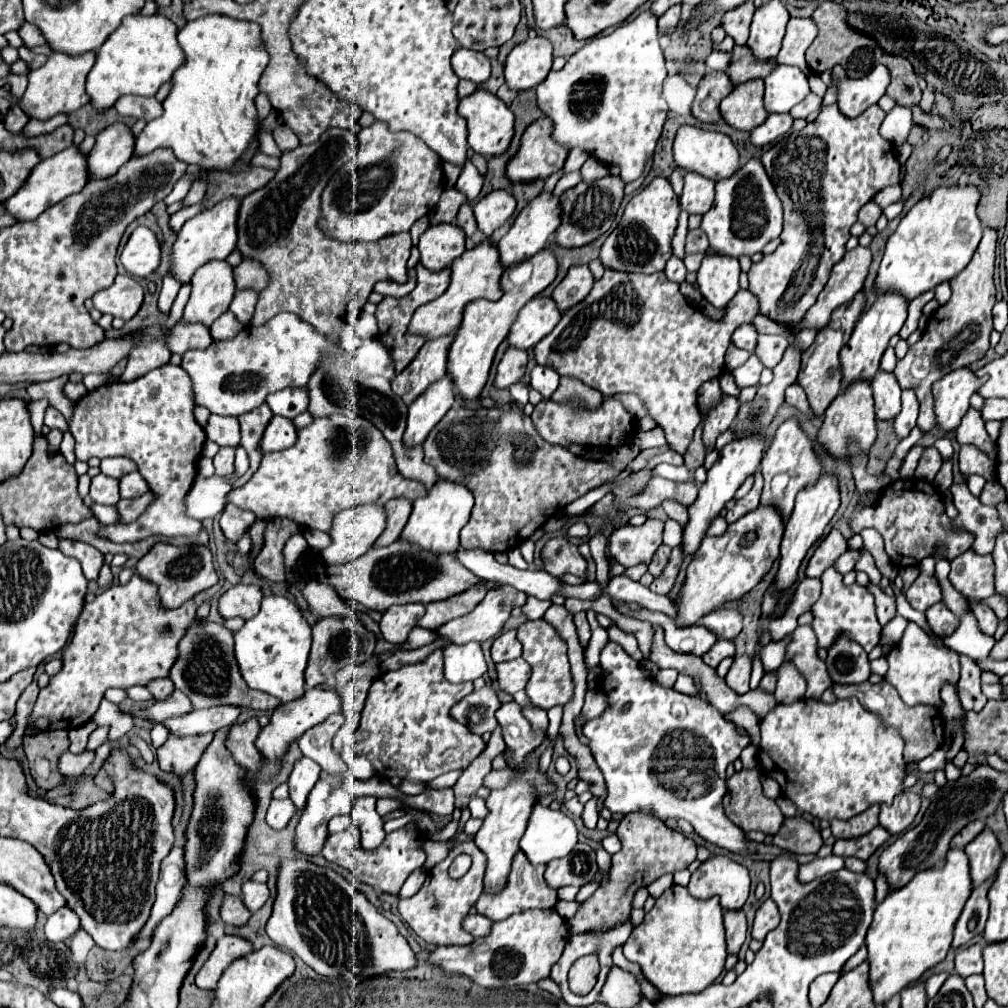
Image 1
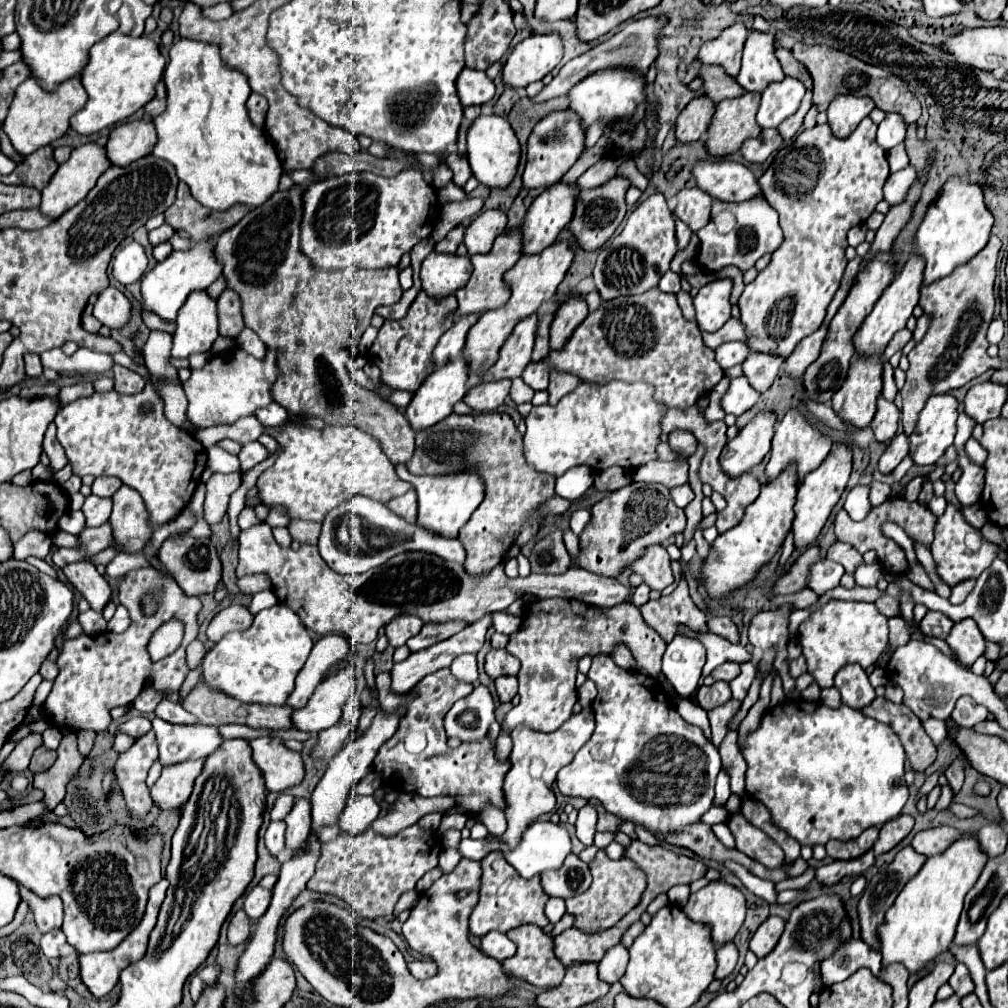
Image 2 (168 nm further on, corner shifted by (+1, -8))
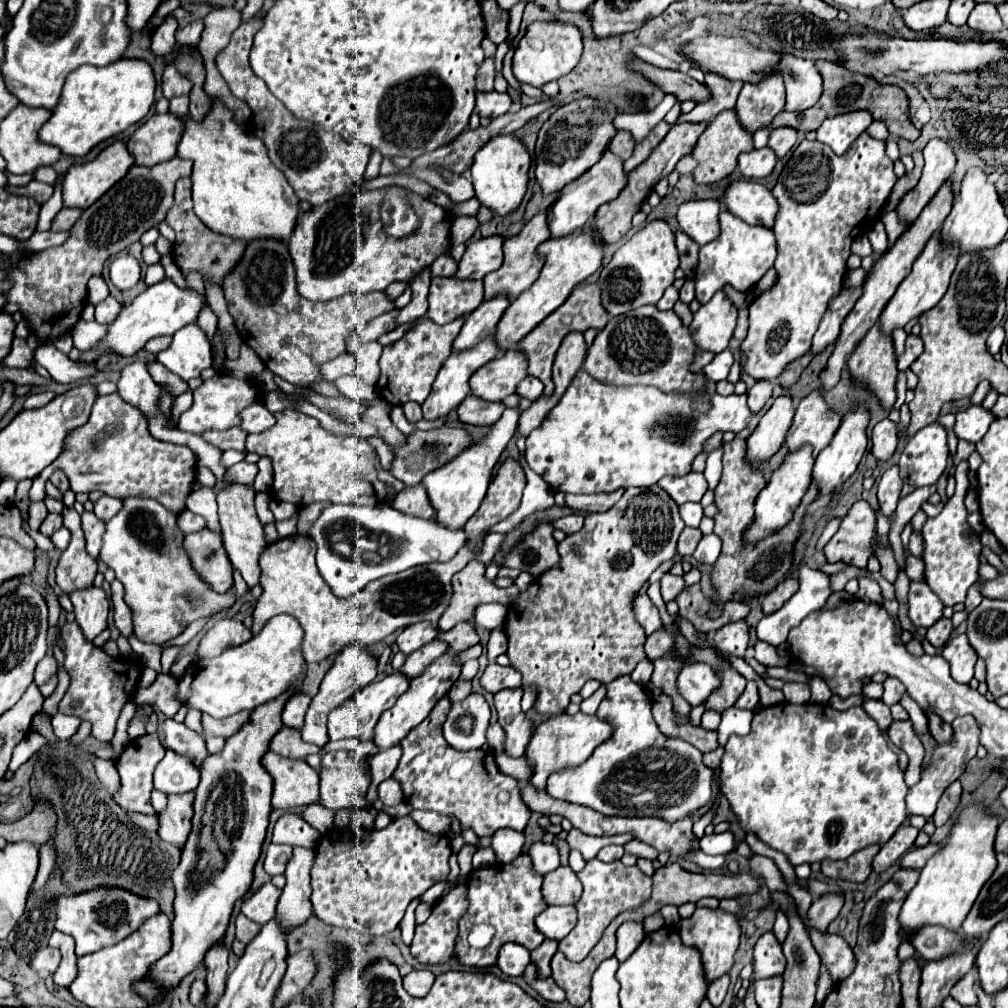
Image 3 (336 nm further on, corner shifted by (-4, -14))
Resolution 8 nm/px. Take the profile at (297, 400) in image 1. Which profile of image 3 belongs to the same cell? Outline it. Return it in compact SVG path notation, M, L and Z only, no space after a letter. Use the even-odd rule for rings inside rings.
M253 403L251 407L245 407L239 415L241 415L239 427L243 427L243 431L247 433L261 433L275 423L275 417L267 411L263 403Z

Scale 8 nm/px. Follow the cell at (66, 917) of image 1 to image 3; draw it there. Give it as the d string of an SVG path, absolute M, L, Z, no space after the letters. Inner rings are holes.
M45 947L45 949L35 953L29 967L39 975L53 975L59 967L59 959L61 959L59 951L55 951L53 947Z

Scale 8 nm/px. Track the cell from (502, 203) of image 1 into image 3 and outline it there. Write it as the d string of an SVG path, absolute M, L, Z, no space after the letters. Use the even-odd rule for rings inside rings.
M487 237L477 239L467 245L467 251L463 259L459 261L459 269L455 277L463 279L475 279L481 281L487 273L497 271L503 263L503 239L501 237Z

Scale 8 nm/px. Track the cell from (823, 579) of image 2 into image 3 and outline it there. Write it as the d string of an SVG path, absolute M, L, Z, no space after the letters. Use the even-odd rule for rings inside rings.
M799 565L799 591L779 609L775 615L765 615L757 625L757 641L779 647L787 641L787 633L791 627L797 627L809 613L821 609L827 603L829 591L829 575L809 569L807 565Z

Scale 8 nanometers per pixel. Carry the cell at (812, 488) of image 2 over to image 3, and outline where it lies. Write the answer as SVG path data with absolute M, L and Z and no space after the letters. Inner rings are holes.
M855 407L841 419L841 425L835 431L831 443L815 459L813 479L819 485L819 495L833 493L839 485L843 485L843 481L847 481L855 473L867 447L867 425L869 425L869 411L865 407Z

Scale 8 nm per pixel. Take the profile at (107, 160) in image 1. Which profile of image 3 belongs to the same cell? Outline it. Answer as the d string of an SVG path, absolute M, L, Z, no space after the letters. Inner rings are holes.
M171 113L153 115L133 133L127 147L135 159L135 165L157 165L161 161L169 161L171 157L175 157L181 135L183 135L183 119L175 119L175 115Z

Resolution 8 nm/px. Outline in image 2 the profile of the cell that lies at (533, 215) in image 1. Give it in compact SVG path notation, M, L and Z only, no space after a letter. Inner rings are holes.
M556 183L552 187L548 187L544 193L540 193L532 205L528 207L524 219L522 219L522 225L520 225L520 231L522 231L522 253L524 255L530 255L530 253L540 253L542 249L550 247L560 231L570 223L572 219L572 213L574 213L574 203L576 203L576 197L578 197L578 189L574 185L562 185L562 183Z

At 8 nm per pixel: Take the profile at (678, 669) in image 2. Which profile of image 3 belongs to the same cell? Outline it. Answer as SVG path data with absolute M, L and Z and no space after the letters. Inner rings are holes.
M693 663L683 665L679 677L679 691L681 695L691 703L691 707L697 707L709 699L709 695L719 689L721 681L715 675L715 671L707 663Z

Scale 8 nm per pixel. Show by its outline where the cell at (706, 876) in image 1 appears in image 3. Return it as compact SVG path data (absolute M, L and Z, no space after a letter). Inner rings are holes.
M697 907L693 917L683 919L677 929L679 929L679 937L681 937L683 945L695 947L697 951L701 951L701 963L703 963L707 983L711 983L711 981L719 979L721 975L729 973L729 969L733 965L733 955L739 947L739 937L741 937L739 919L735 915L729 915L721 909L701 909L701 907Z

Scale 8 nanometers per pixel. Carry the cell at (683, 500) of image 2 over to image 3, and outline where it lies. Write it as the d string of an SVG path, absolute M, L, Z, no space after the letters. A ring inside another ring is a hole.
M685 503L679 507L681 517L687 527L699 527L699 521L703 519L703 507L701 503Z

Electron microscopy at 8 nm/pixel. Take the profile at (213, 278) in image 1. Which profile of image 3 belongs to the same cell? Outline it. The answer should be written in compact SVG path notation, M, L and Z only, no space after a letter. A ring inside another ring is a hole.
M189 323L173 335L171 345L157 355L157 361L183 381L189 381L211 367L211 343L197 323Z

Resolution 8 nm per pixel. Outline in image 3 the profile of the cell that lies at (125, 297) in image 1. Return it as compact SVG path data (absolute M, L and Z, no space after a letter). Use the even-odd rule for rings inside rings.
M107 297L99 305L95 305L95 321L109 325L115 321L119 311L121 311L121 303L115 297Z

